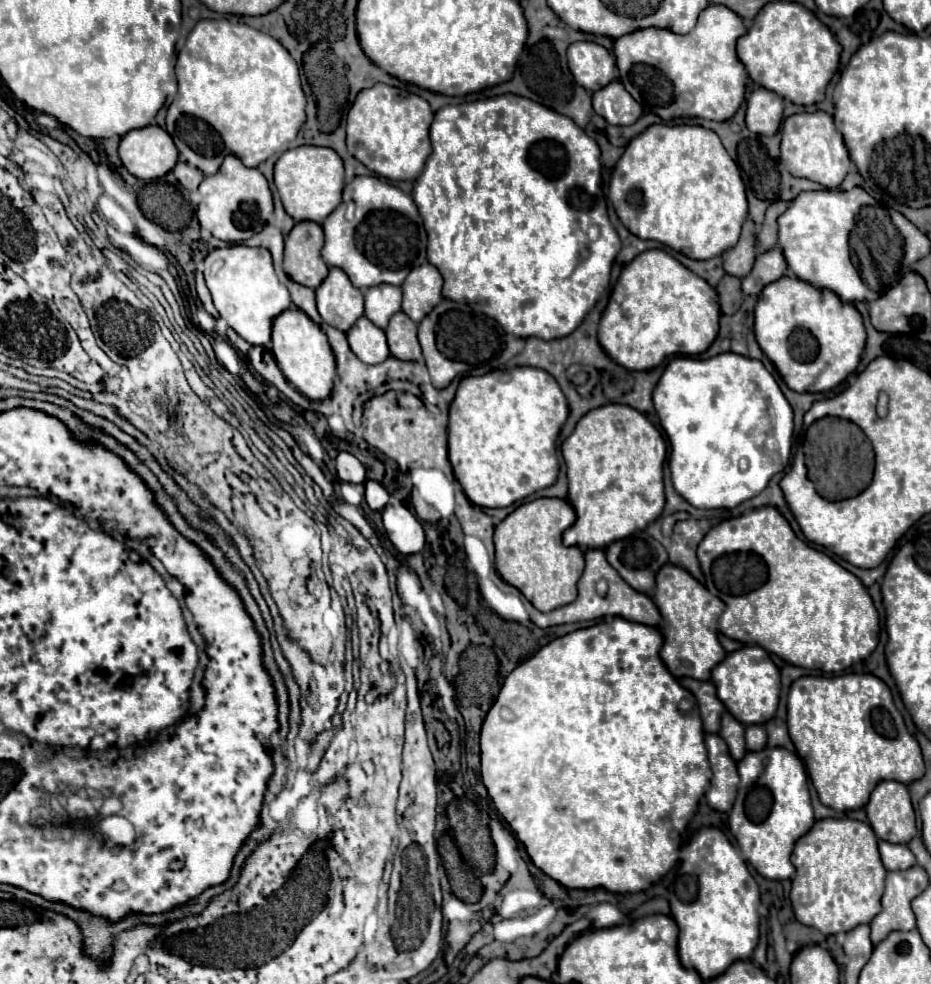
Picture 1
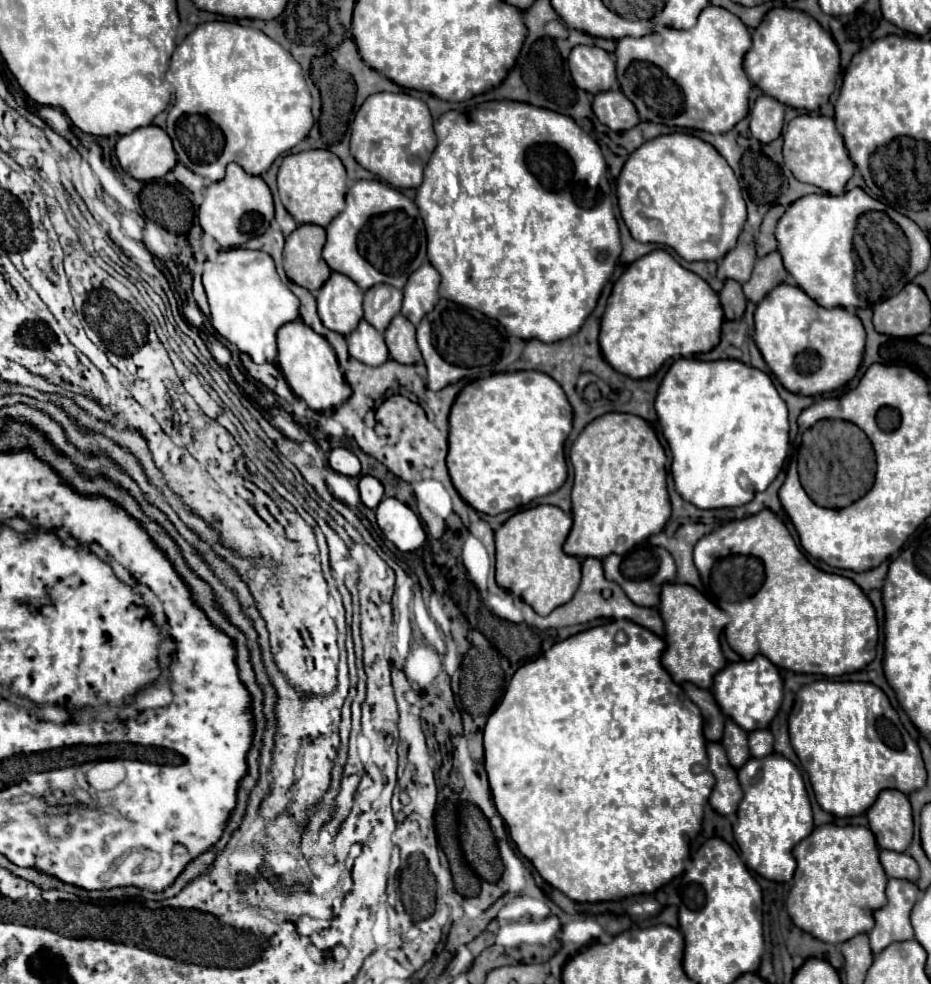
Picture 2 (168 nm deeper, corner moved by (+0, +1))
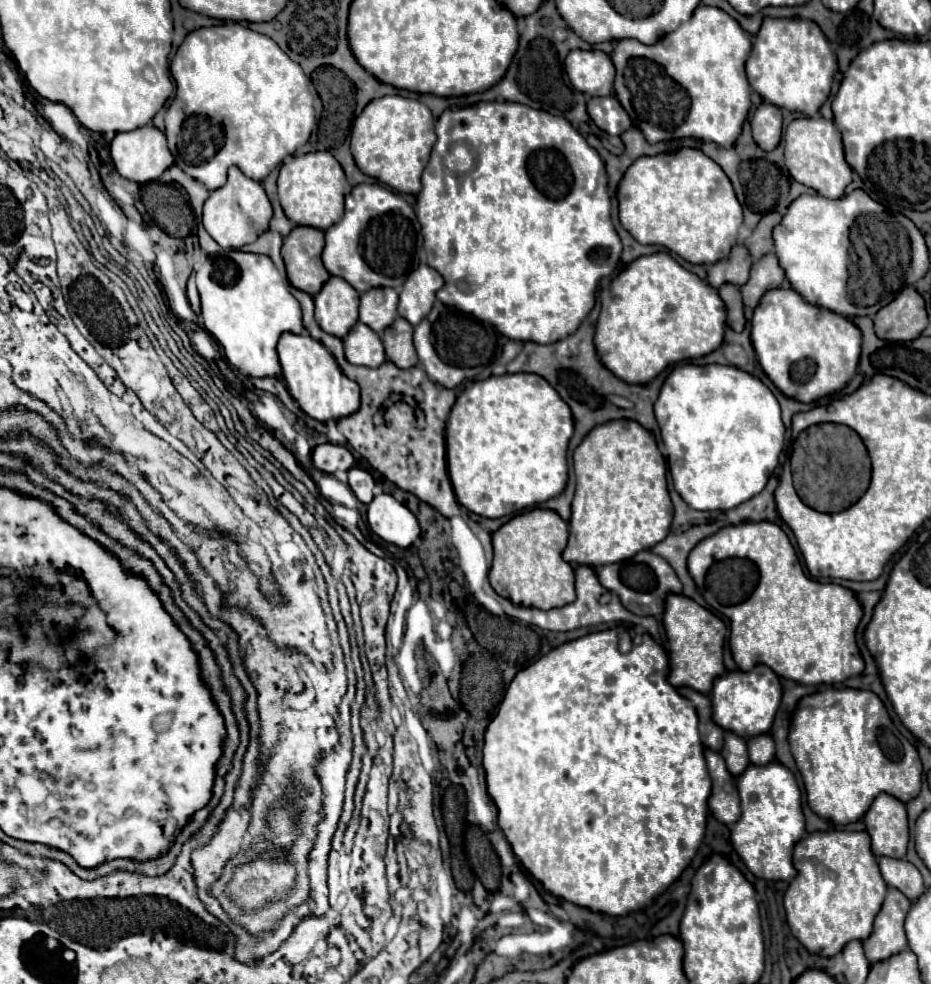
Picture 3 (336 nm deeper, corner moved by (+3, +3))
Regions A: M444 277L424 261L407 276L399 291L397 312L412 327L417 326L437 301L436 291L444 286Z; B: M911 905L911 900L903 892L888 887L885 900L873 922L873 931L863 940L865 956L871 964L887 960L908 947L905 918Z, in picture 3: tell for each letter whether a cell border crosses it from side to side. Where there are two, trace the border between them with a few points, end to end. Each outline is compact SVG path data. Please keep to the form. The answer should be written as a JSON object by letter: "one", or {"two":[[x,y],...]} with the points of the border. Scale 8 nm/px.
{"A":"one","B":"one"}

